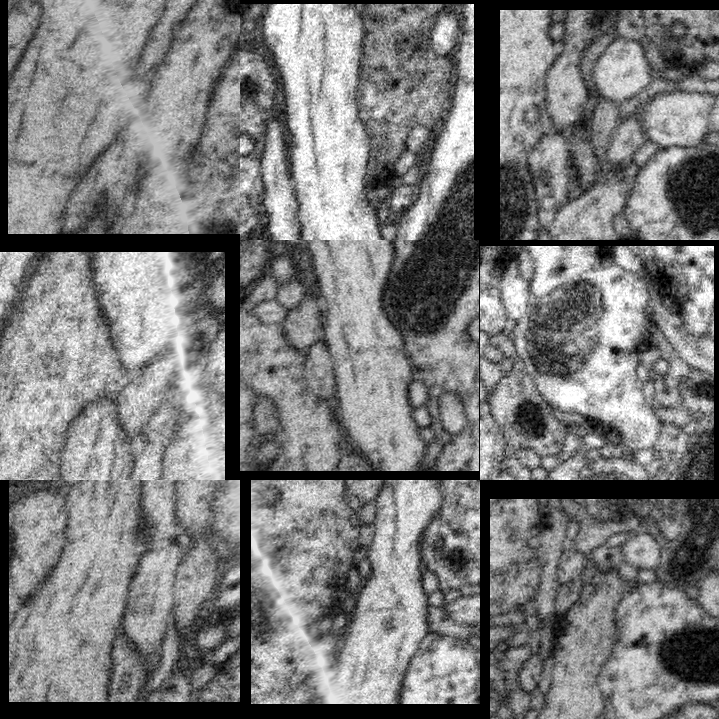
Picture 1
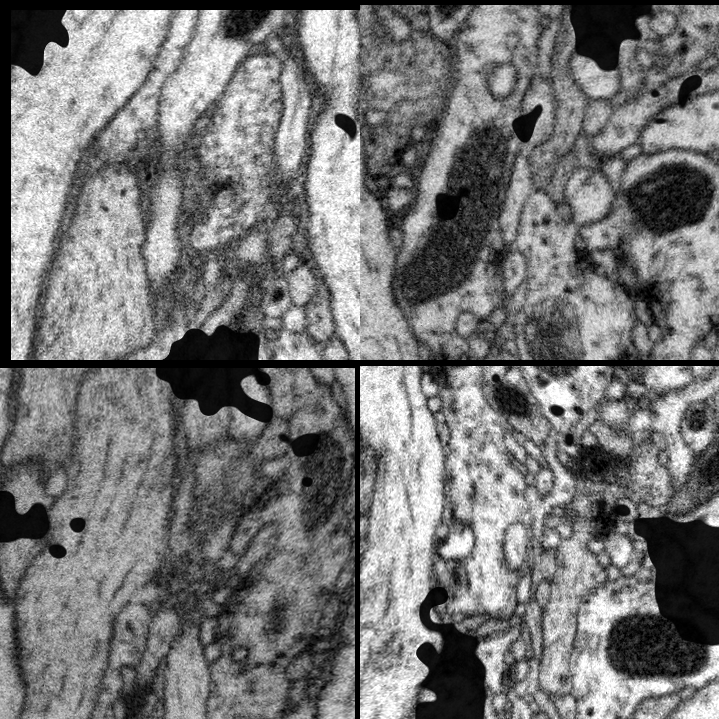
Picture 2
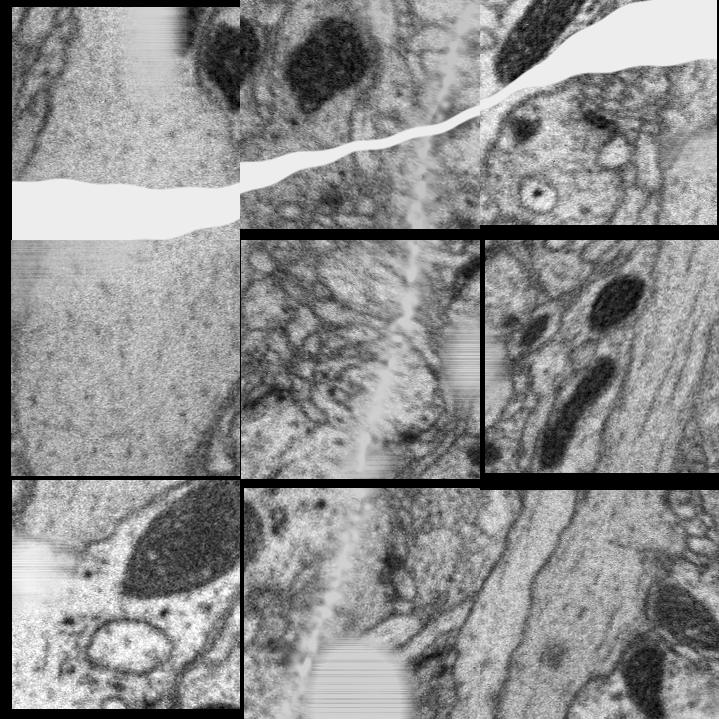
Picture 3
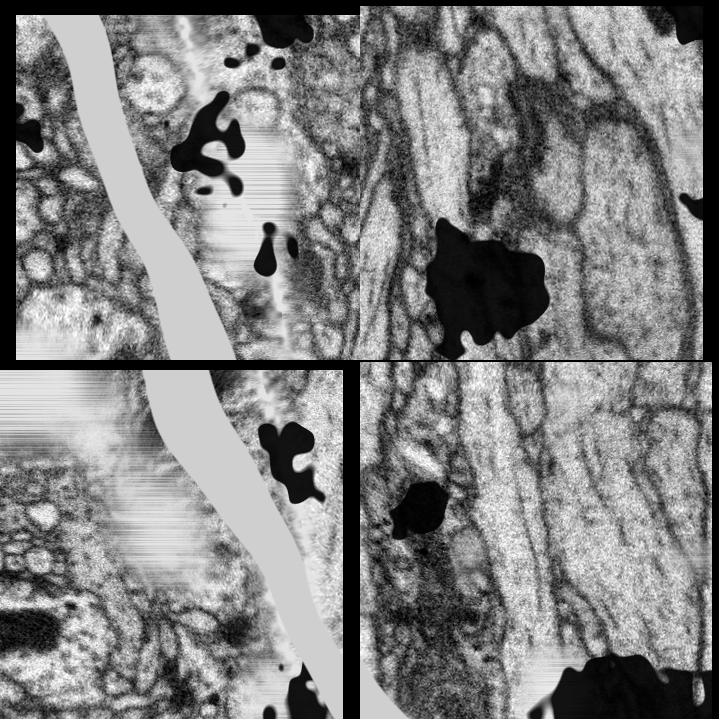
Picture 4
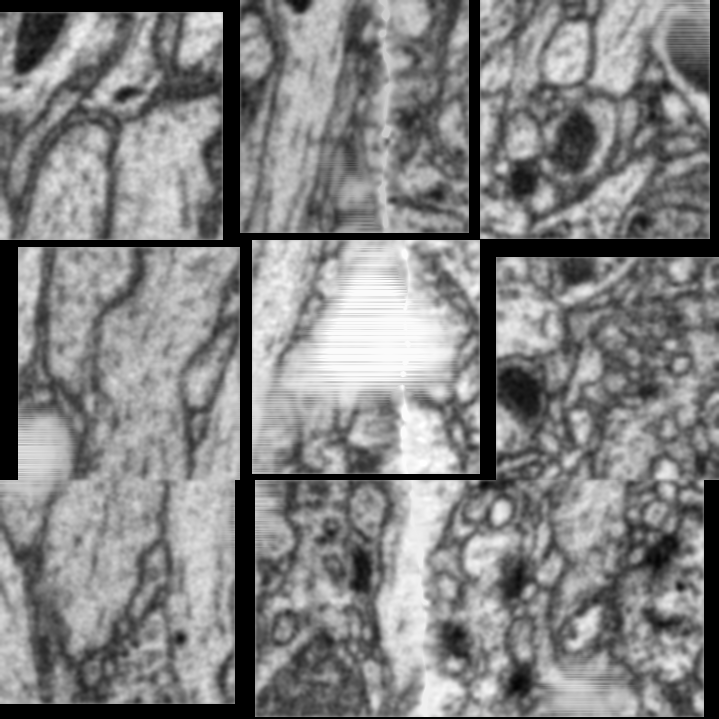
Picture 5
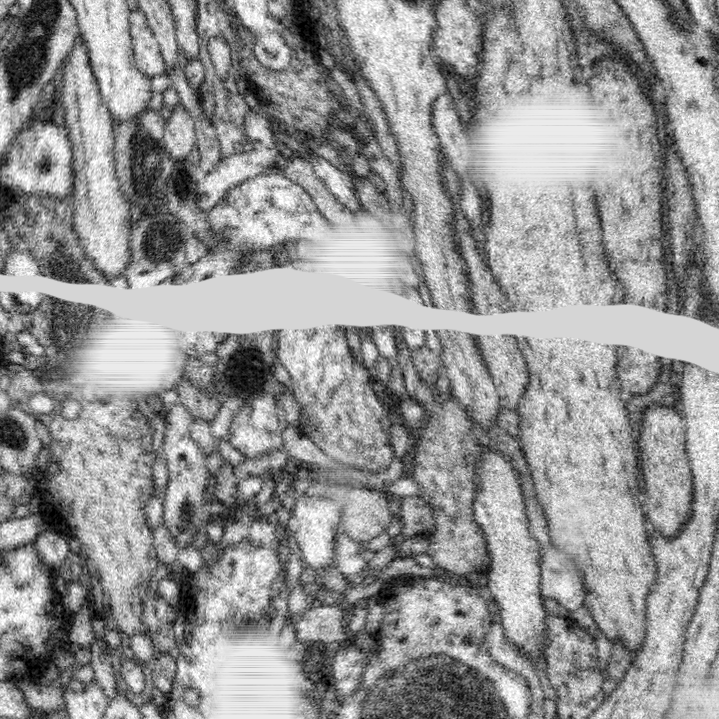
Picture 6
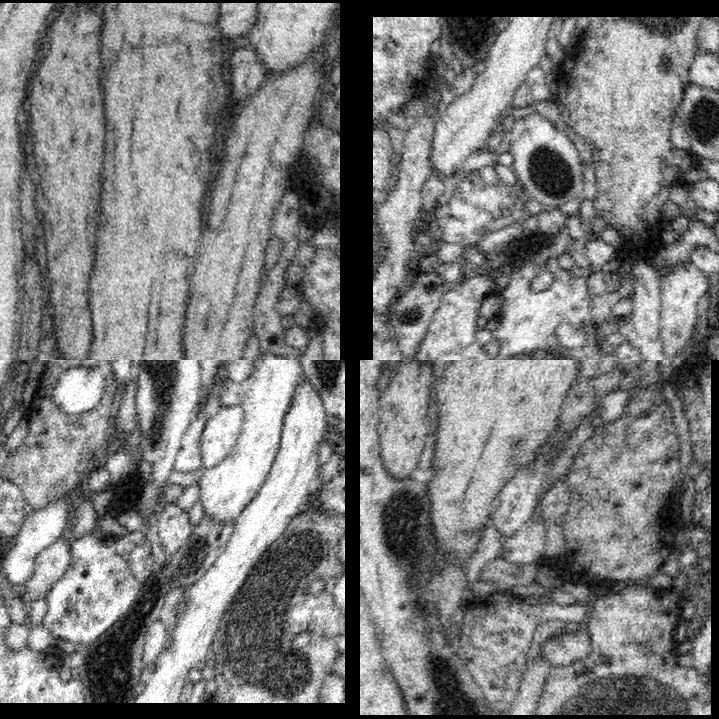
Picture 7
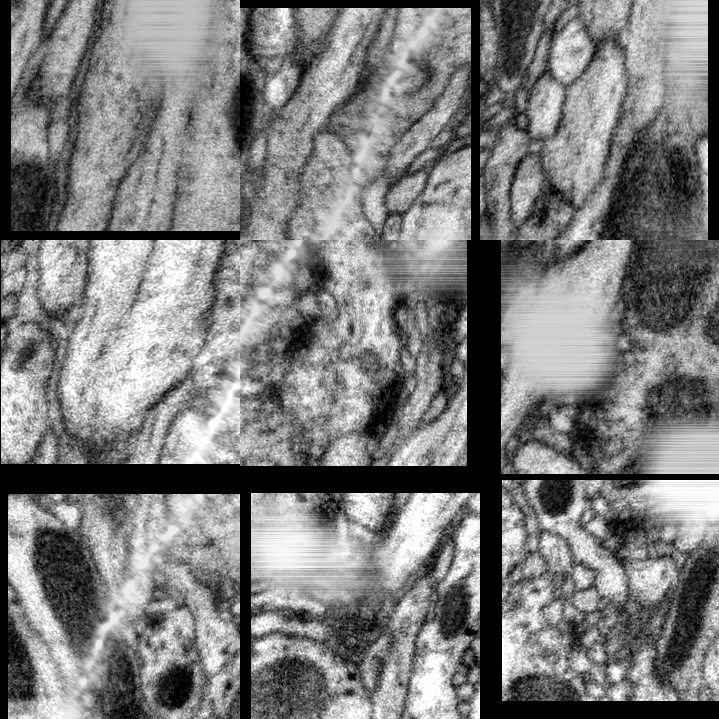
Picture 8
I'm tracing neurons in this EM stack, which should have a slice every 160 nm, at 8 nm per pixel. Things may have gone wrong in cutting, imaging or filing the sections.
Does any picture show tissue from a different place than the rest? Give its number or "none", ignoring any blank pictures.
3

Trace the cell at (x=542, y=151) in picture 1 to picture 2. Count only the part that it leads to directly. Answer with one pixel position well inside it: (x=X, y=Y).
(x=521, y=186)

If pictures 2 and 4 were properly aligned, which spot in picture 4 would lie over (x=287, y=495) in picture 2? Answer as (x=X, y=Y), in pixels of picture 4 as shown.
(x=451, y=512)

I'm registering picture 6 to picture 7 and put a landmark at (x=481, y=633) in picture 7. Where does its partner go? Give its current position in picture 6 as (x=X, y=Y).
(x=584, y=657)

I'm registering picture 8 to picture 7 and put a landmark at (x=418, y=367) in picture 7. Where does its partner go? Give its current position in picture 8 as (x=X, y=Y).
(x=30, y=366)

